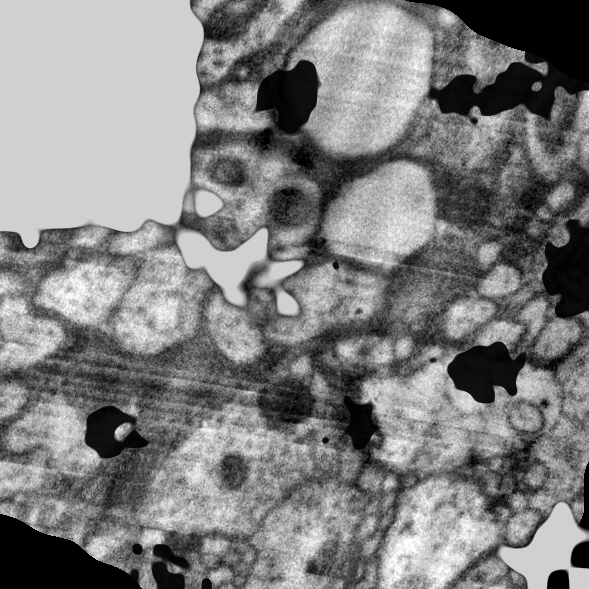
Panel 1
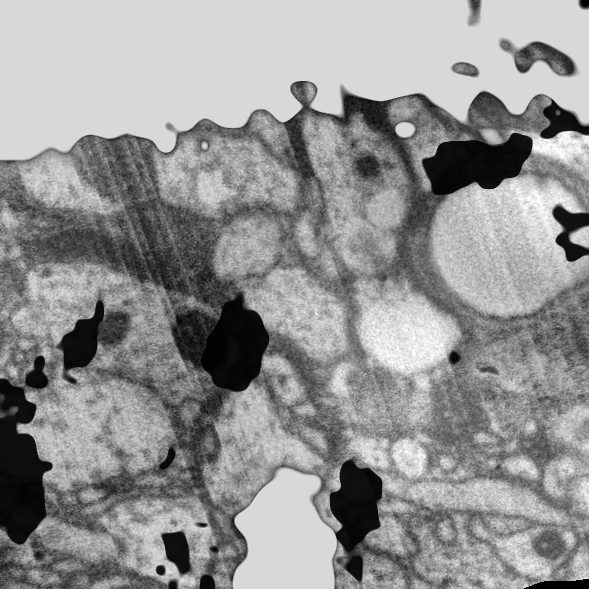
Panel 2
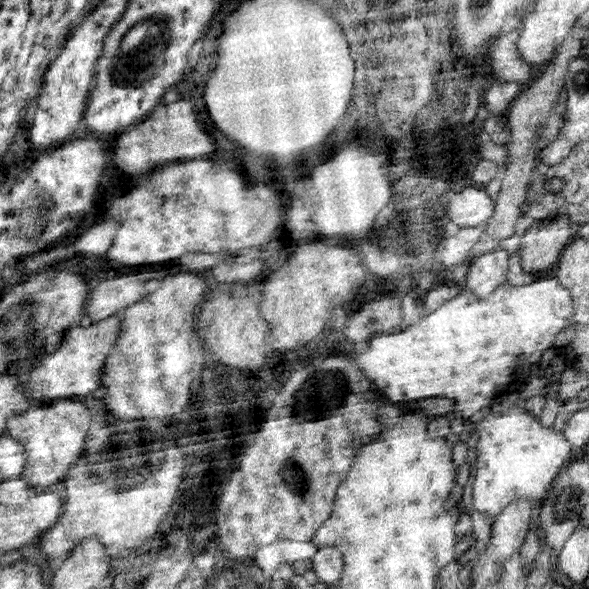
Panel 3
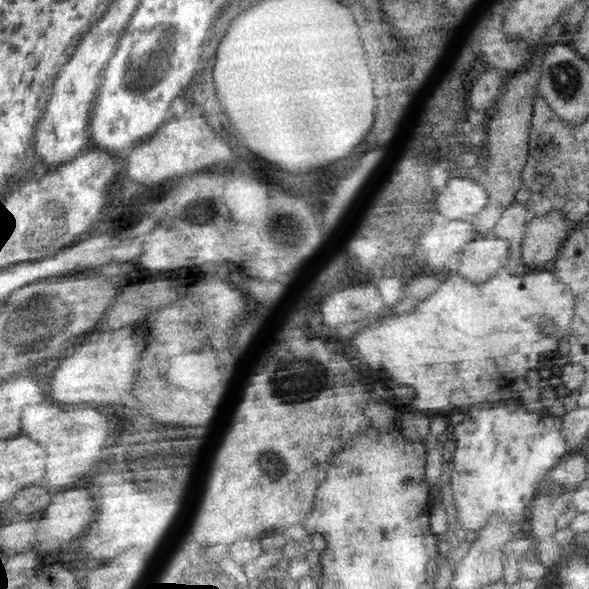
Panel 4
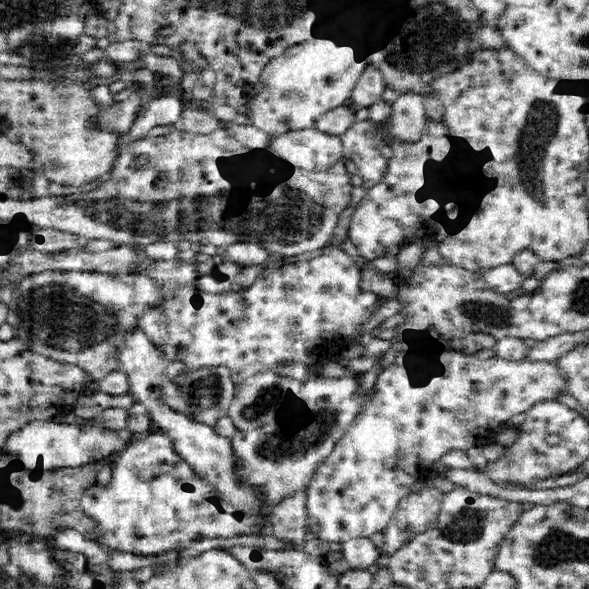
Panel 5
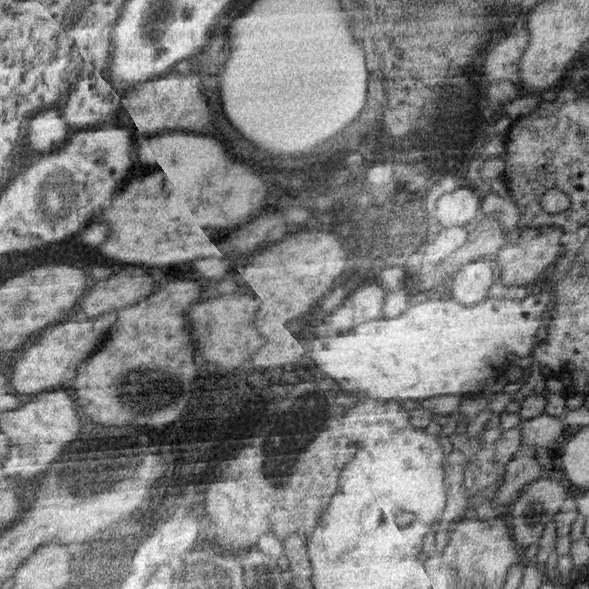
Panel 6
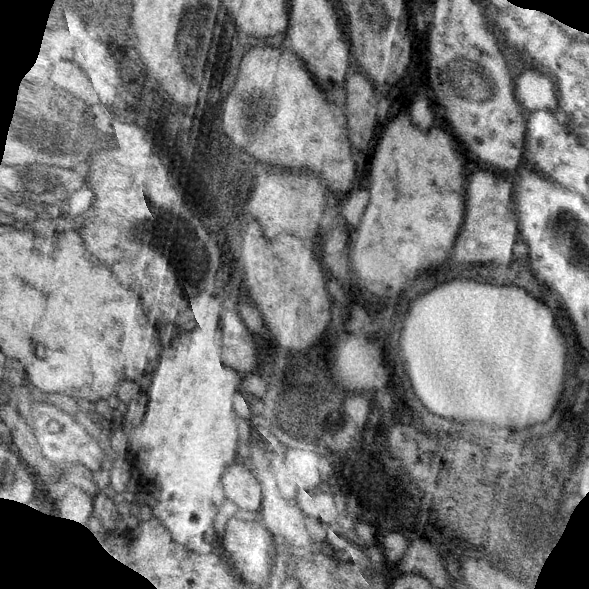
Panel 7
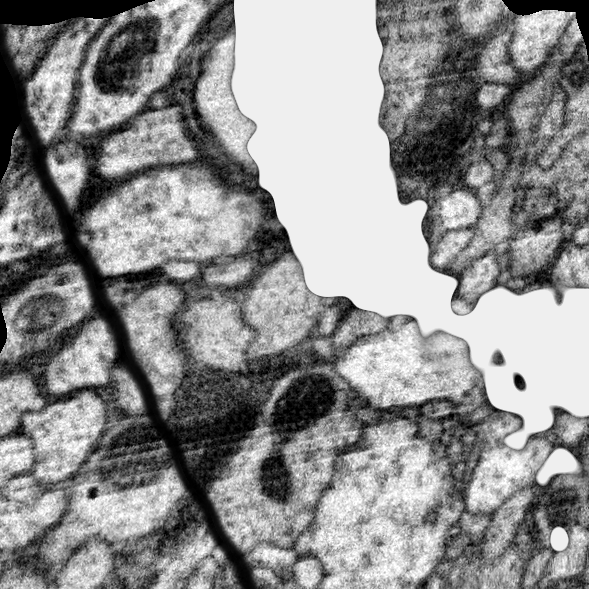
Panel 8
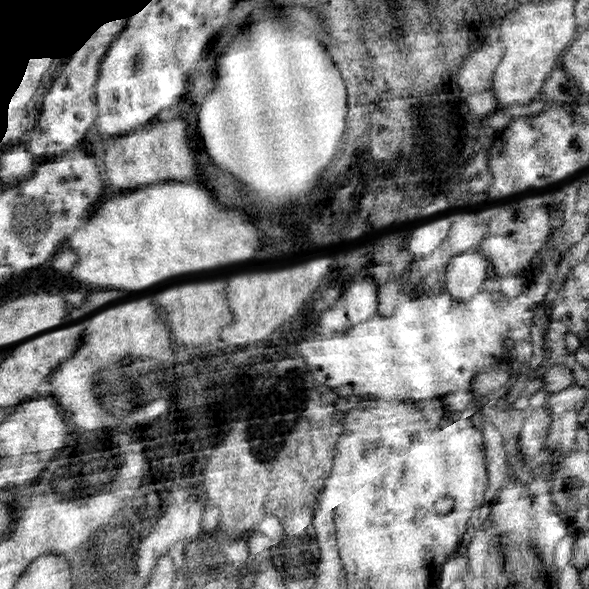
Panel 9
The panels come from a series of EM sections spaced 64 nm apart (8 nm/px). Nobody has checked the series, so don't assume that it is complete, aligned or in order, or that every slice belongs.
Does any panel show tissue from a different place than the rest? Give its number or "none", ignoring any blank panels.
5

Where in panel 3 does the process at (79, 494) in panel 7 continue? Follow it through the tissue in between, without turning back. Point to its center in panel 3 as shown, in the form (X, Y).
(580, 429)

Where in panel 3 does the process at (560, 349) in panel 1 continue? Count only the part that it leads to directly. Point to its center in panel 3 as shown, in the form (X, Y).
(542, 246)

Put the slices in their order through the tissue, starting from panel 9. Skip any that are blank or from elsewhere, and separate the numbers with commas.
9, 6, 7, 8, 3, 2, 4, 1

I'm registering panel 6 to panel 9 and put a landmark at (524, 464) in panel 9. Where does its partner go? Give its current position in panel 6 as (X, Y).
(486, 487)

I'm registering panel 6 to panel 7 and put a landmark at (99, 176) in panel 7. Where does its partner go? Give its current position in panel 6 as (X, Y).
(242, 543)

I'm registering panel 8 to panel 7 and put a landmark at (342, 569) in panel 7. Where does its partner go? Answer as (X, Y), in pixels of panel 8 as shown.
(511, 155)

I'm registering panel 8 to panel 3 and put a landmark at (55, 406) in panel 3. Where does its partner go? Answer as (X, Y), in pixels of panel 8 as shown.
(75, 397)

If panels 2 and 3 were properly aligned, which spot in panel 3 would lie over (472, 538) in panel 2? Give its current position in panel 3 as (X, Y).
(564, 160)

